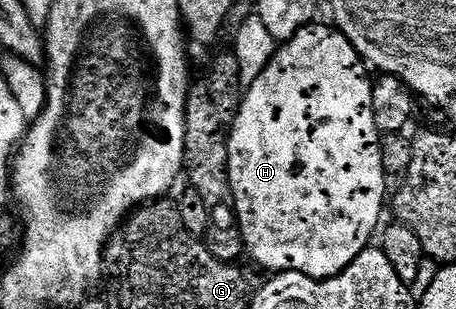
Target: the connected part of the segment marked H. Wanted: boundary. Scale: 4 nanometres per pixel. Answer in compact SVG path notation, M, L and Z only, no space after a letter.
M312 23L288 41L282 42L265 71L257 75L252 85L246 86L243 100L239 103L239 111L229 125L227 146L229 179L235 196L235 215L249 257L251 253L252 259L261 268L271 269L275 273L300 273L324 281L326 277L336 277L338 273L345 271L345 267L349 267L349 263L353 263L353 259L357 259L357 255L361 255L361 251L372 244L371 236L374 235L375 228L376 233L380 228L379 216L383 213L383 196L387 193L389 181L383 176L383 164L379 154L381 134L373 123L373 81L370 76L367 78L368 66L344 33L340 33L338 28L326 29L319 24Z

